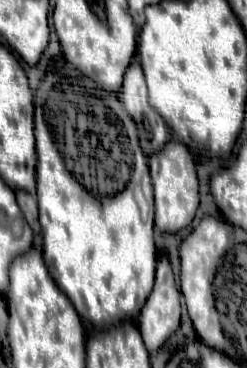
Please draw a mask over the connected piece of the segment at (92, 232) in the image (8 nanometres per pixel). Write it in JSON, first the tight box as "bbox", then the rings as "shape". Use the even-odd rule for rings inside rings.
{"bbox":[34,85,157,325],"shape":[[[40,85],[34,96],[34,125],[37,149],[37,199],[39,199],[39,223],[43,233],[43,259],[45,265],[55,279],[55,283],[67,293],[71,303],[83,321],[91,325],[117,323],[123,319],[135,321],[139,309],[147,301],[153,283],[155,283],[155,267],[157,267],[157,249],[154,239],[154,196],[151,180],[151,193],[143,193],[141,187],[125,189],[113,199],[105,199],[107,203],[95,199],[63,165],[61,153],[55,149],[55,141],[51,141],[51,131],[43,119],[43,85]],[[151,205],[151,215],[143,219],[143,211]]]}

